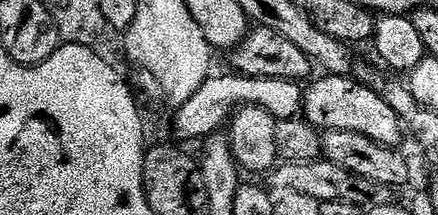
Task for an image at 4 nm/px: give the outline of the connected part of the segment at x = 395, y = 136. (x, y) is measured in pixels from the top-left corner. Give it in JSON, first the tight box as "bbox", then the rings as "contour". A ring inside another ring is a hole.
{"bbox":[302,74,406,148],"contour":[[[342,74],[320,77],[324,78],[318,79],[317,82],[309,81],[304,90],[302,114],[310,125],[321,132],[358,132],[383,146],[396,148],[401,145],[399,142],[403,140],[404,134],[406,138],[404,123],[396,115],[394,108],[390,108],[390,104],[386,104],[386,100],[382,100],[382,96],[378,96],[378,92],[374,92],[371,86],[363,81],[355,82],[355,77]]]}

